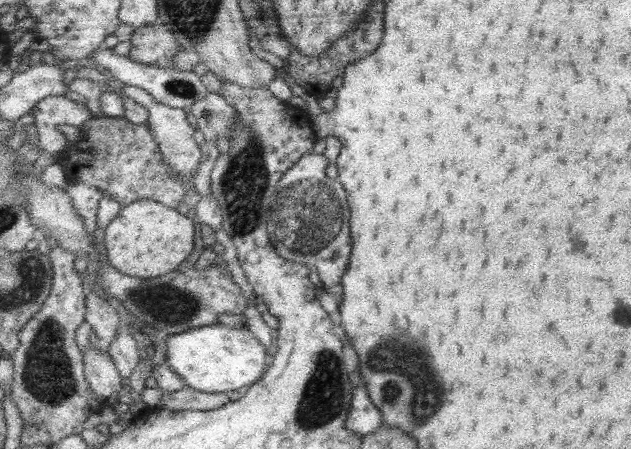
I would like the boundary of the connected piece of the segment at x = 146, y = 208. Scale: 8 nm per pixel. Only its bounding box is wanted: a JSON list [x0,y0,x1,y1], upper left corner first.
[105,200,194,277]

